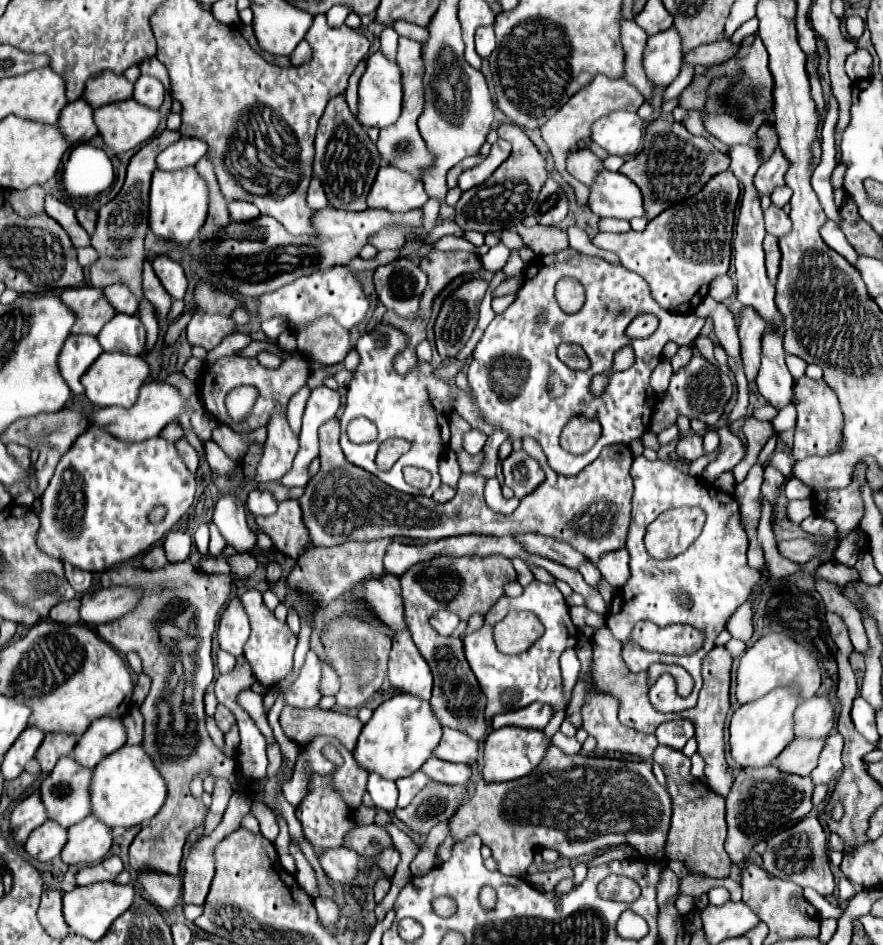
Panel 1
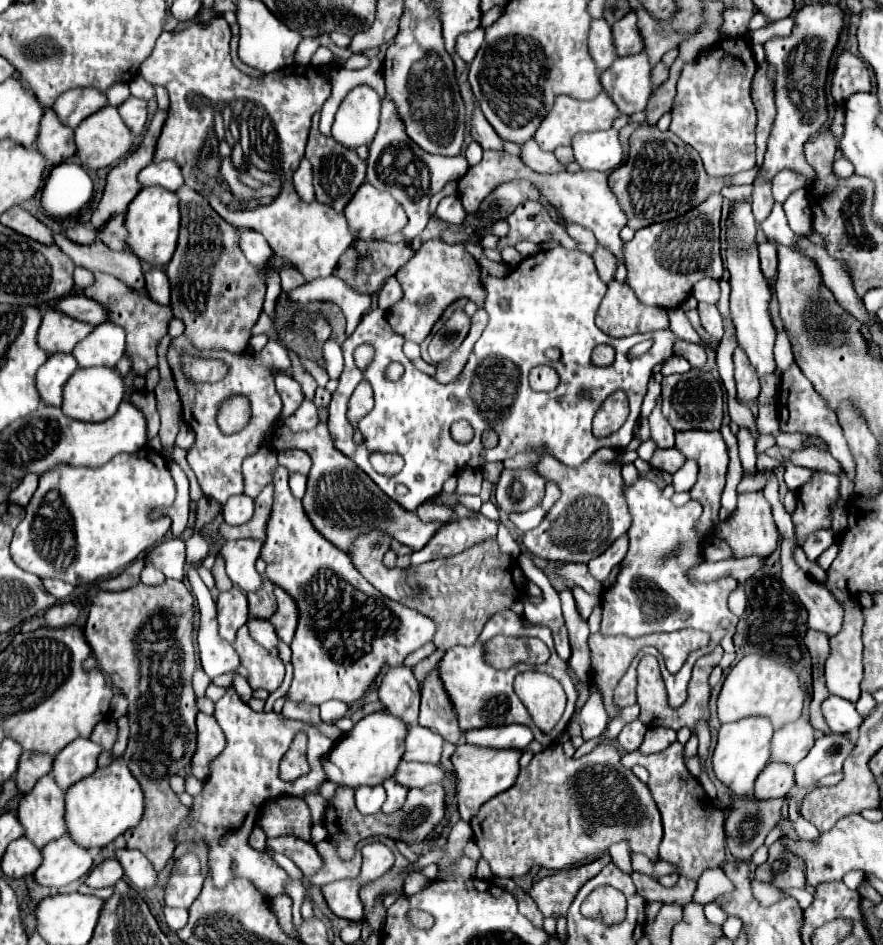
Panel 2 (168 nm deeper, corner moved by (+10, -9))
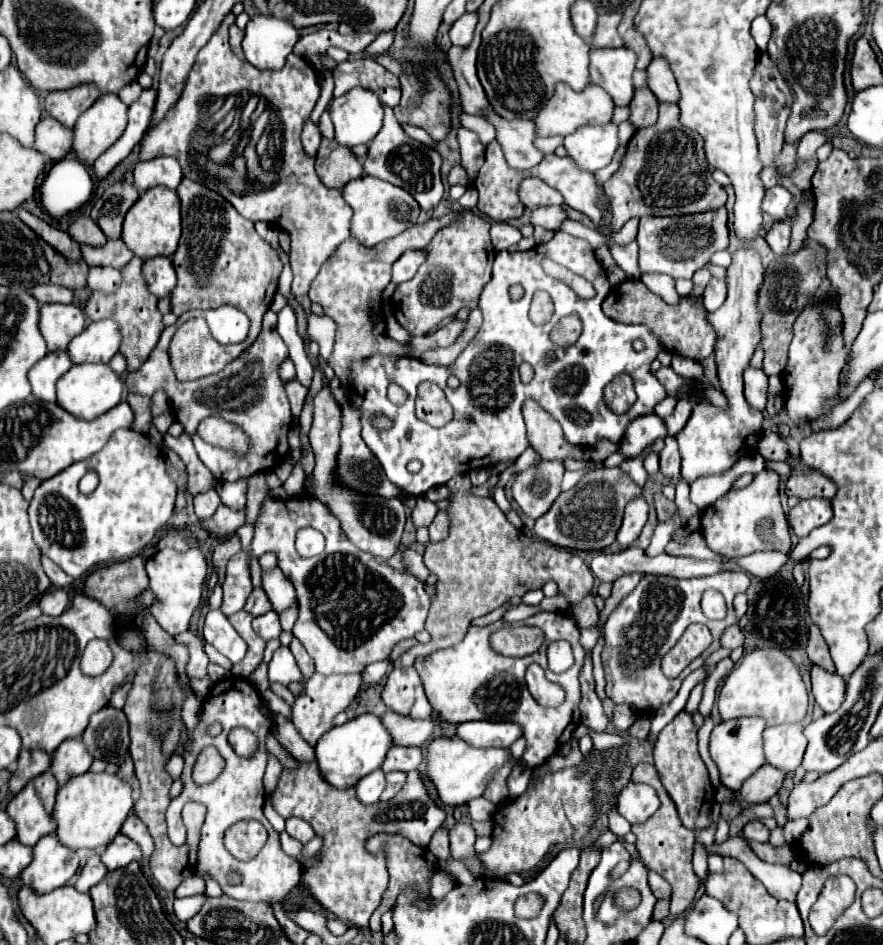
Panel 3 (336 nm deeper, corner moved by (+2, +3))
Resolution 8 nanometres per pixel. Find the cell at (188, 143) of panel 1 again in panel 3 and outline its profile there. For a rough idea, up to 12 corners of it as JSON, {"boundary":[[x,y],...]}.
{"boundary":[[176,157],[138,161],[134,185],[176,189],[182,169]]}

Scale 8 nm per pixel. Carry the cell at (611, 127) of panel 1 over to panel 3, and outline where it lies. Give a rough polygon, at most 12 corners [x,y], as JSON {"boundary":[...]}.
{"boundary":[[582,125],[564,139],[580,169],[596,173],[618,149],[618,125]]}

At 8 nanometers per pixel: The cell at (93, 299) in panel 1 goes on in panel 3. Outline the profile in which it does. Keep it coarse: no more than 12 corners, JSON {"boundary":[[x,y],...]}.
{"boundary":[[42,305],[48,351],[66,349],[86,327],[78,305]]}

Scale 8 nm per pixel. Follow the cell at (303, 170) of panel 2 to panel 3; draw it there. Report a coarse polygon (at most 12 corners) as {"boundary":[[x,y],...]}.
{"boundary":[[306,121],[302,145],[310,157],[320,147],[320,131],[312,121]]}

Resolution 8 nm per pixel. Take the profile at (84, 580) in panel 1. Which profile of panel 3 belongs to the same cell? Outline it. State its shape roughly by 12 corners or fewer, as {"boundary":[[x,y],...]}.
{"boundary":[[42,557],[42,567],[56,587],[66,587],[74,579],[66,575],[48,557]]}

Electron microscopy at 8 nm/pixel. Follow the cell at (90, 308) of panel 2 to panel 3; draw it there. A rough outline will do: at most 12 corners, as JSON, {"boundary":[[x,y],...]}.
{"boundary":[[58,285],[30,291],[40,303],[74,303],[74,293]]}

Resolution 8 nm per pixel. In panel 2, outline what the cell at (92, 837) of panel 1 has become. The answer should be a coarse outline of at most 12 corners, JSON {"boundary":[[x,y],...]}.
{"boundary":[[68,835],[40,849],[40,887],[64,887],[86,875],[90,853]]}

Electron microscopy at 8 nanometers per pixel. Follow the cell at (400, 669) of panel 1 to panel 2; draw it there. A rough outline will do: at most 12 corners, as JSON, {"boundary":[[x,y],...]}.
{"boundary":[[390,667],[378,687],[386,711],[418,721],[420,693],[410,667]]}

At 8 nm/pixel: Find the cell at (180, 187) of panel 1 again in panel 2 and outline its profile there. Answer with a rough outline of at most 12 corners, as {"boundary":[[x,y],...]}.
{"boundary":[[142,189],[126,211],[132,255],[164,267],[174,255],[178,197]]}

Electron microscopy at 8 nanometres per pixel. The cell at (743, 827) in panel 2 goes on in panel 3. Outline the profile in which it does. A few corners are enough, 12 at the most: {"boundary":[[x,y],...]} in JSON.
{"boundary":[[760,821],[744,825],[748,841],[766,843],[770,831]]}

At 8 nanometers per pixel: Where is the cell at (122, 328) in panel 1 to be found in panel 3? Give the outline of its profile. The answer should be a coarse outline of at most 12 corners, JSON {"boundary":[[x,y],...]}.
{"boundary":[[112,319],[90,323],[68,345],[74,363],[108,363],[122,335]]}

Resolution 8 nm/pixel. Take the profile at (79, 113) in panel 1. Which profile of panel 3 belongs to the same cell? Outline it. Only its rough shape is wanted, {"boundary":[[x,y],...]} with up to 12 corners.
{"boundary":[[46,115],[36,149],[52,163],[72,149],[74,133]]}

